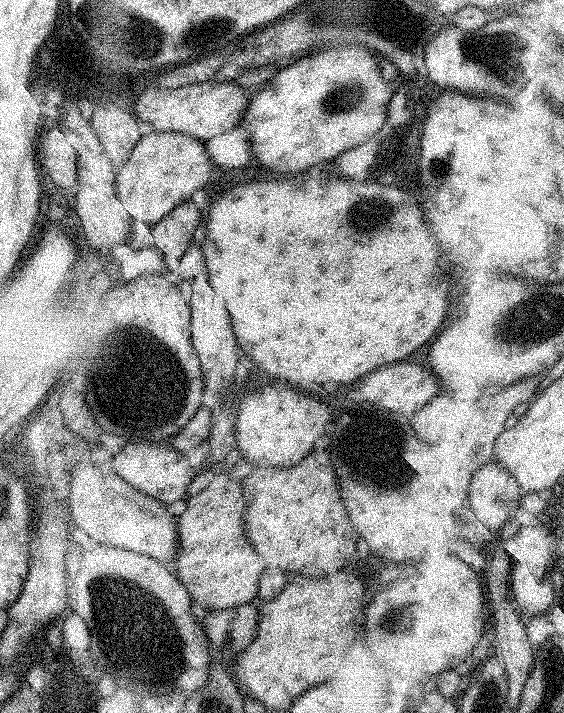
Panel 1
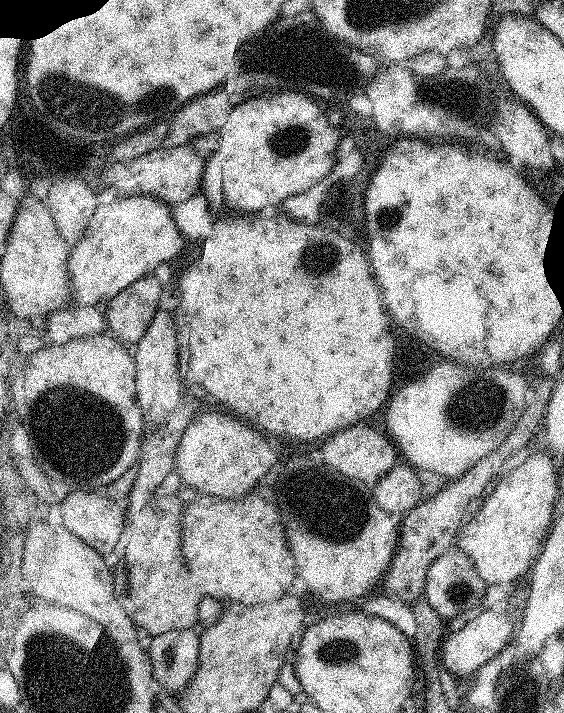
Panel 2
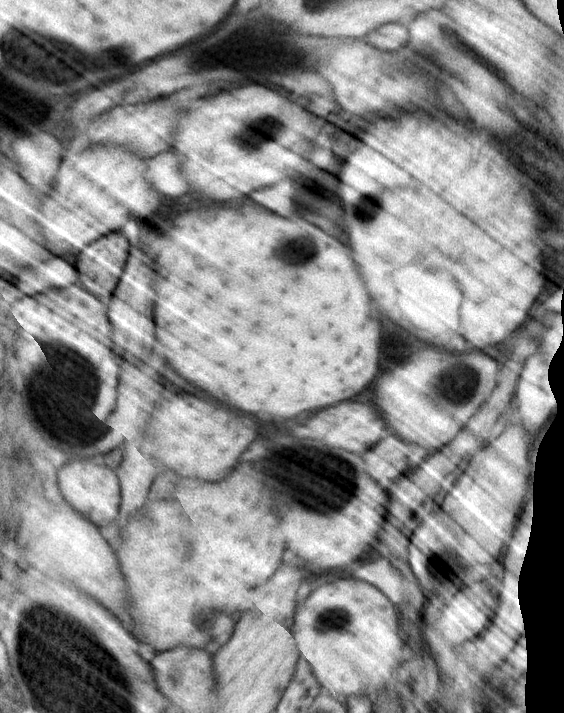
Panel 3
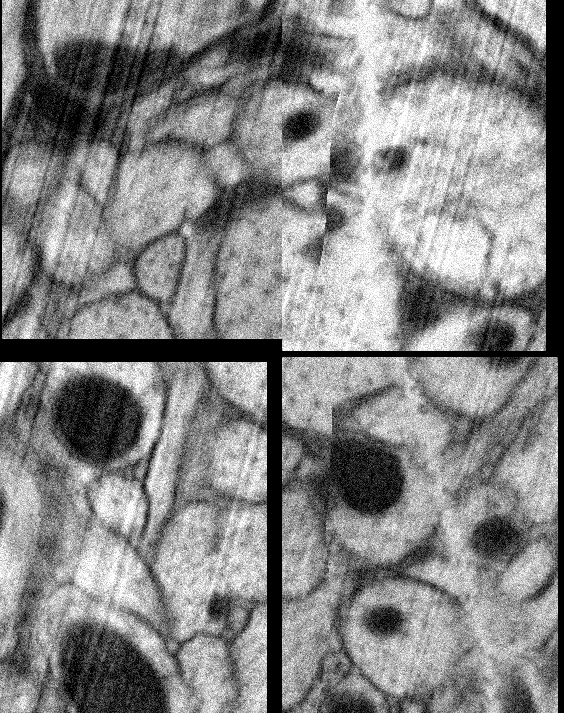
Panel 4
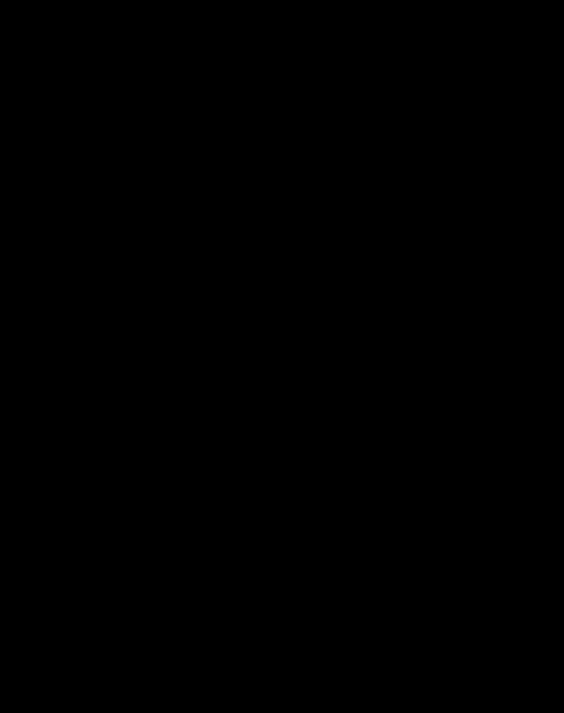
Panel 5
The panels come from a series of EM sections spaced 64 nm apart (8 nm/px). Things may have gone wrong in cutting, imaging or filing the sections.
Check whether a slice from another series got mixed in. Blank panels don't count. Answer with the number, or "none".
none

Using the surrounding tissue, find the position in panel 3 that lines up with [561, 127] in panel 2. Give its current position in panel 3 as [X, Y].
[529, 92]

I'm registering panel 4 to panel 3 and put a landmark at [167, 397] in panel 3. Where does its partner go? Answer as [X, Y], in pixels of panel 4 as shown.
[212, 423]

